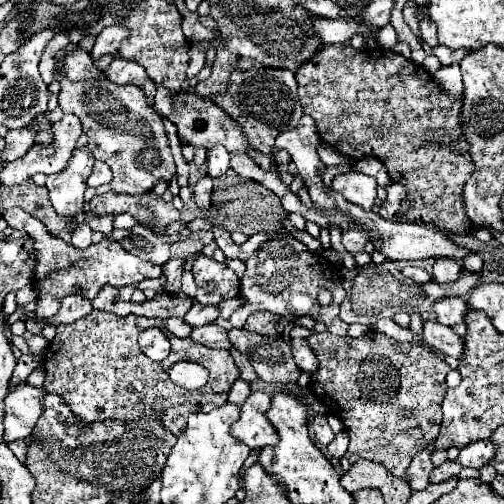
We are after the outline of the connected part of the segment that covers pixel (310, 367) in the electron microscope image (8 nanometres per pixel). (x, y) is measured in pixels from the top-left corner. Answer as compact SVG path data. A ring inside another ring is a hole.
M298 339L298 341L292 343L292 353L294 353L296 365L302 371L306 371L306 373L316 371L316 367L319 365L318 359L316 359L316 356L312 353L312 349L308 347L308 343L304 339Z

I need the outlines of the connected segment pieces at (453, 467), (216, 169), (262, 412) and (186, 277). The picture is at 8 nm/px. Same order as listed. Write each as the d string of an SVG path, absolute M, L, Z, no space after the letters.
M446 461L446 463L432 469L430 483L440 483L440 481L446 481L450 477L458 477L460 471L462 471L462 467L456 461Z
M214 145L208 153L208 175L210 177L220 177L228 171L228 153L226 153L226 147L222 145Z
M262 391L250 393L242 405L240 419L230 429L230 433L242 443L246 443L250 449L262 449L266 445L276 445L280 441L276 429L266 417L270 403L270 395Z
M190 271L183 272L181 283L182 283L182 290L184 291L184 293L188 297L194 298L197 290L197 286L193 278L193 275Z

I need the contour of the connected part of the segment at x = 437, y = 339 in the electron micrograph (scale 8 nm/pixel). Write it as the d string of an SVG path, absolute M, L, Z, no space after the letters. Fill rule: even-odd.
M426 321L424 323L424 339L450 357L462 359L462 355L464 355L464 339L446 325L440 325L436 321Z

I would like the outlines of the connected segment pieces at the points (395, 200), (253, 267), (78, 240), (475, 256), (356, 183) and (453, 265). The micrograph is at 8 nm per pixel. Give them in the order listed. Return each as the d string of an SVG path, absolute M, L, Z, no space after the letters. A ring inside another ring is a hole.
M392 183L392 185L386 187L386 193L388 193L388 197L386 197L384 205L380 207L380 217L394 219L396 213L398 213L398 209L400 209L400 205L402 205L406 189L402 185L398 185L398 183Z
M276 233L274 237L262 241L258 249L246 259L246 273L240 279L240 295L244 299L244 305L240 305L232 313L230 323L234 328L243 328L250 313L264 309L276 315L312 315L316 321L328 323L328 329L334 335L346 335L348 331L348 323L340 321L336 311L336 307L346 297L338 273L334 273L332 265L326 259L310 253L302 241L294 239L288 233ZM322 287L332 291L334 301L330 307L320 307L316 301L316 295Z
M82 223L82 225L78 225L78 227L72 231L70 245L74 245L76 249L86 249L88 245L92 245L90 237L92 237L92 229L90 229L86 223Z
M470 253L464 259L464 267L470 271L482 271L482 263L484 263L484 253Z
M350 171L350 173L340 173L332 181L332 189L338 191L348 203L360 205L364 211L372 211L376 205L376 189L378 183L374 177Z
M436 259L434 267L432 267L432 275L436 283L450 283L454 279L458 279L462 267L456 261L450 259Z

